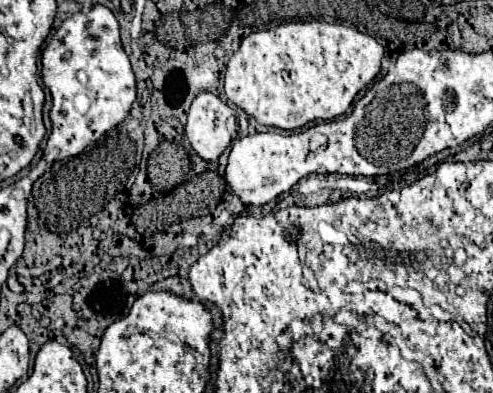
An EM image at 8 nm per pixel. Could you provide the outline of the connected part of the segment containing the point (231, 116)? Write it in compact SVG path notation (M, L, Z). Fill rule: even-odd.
M199 93L187 113L185 135L195 153L205 161L215 161L237 137L235 111L213 93Z

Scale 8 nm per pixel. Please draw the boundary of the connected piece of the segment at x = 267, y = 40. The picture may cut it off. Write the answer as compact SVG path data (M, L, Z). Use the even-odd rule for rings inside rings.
M289 21L285 25L275 25L271 29L253 31L241 41L241 47L231 55L225 73L225 97L249 117L257 119L267 127L279 129L299 129L309 121L329 121L343 115L355 95L367 87L381 71L383 47L369 35L327 21Z

